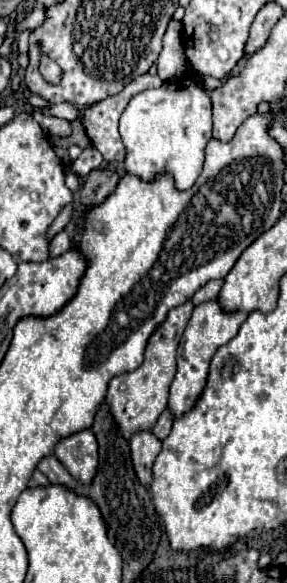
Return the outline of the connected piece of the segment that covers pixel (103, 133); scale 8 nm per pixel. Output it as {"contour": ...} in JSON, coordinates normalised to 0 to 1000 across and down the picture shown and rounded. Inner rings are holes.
{"contour":[[[498,127],[498,130],[477,130],[456,144],[443,144],[415,161],[401,161],[401,165],[387,165],[387,168],[366,168],[366,172],[352,172],[352,175],[331,175],[324,182],[310,182],[310,185],[289,189],[289,216],[296,216],[296,226],[303,226],[303,233],[310,233],[310,240],[317,240],[317,247],[359,264],[359,274],[366,274],[366,278],[401,281],[401,278],[429,278],[429,274],[436,274],[436,250],[429,250],[429,244],[422,244],[422,233],[415,233],[408,216],[415,216],[415,202],[422,202],[436,182],[449,178],[449,172],[456,172],[470,161],[498,158],[498,154],[554,151],[561,144],[568,144],[568,137],[561,137],[554,130]]]}

